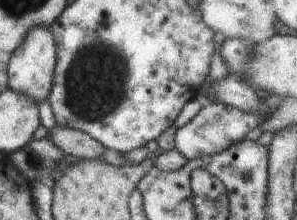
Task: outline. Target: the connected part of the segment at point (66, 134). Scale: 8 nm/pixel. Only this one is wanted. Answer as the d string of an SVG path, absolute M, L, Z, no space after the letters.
M56 124L48 134L50 141L64 154L82 159L103 159L105 145L86 132Z

